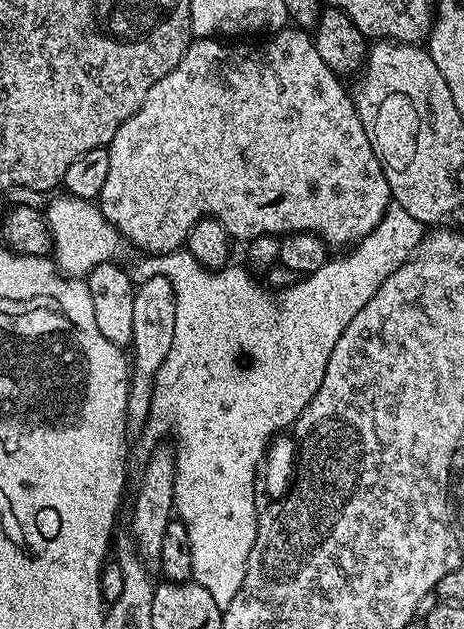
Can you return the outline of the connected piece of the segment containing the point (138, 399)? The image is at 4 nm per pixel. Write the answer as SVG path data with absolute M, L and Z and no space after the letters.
M150 275L143 285L134 291L132 307L132 376L128 381L126 394L126 415L131 422L146 421L150 415L150 390L154 387L154 376L172 347L172 327L174 326L174 292L170 280L161 275Z

